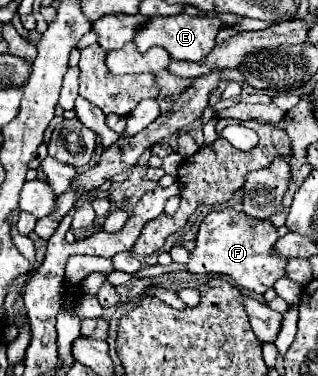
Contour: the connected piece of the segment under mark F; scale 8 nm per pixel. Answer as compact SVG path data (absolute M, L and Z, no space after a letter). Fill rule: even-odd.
M231 207L211 211L199 227L195 249L191 251L189 261L187 261L187 271L229 275L241 289L263 295L269 287L273 287L275 279L285 275L287 261L271 255L271 249L277 237L279 237L277 229L271 225L271 221L249 217Z

